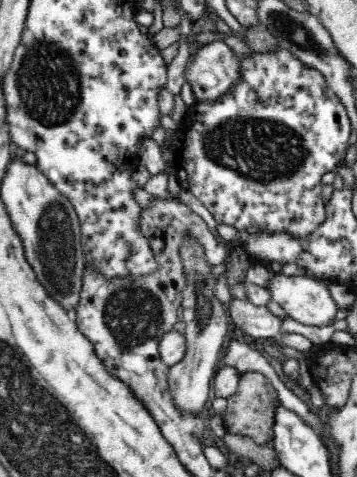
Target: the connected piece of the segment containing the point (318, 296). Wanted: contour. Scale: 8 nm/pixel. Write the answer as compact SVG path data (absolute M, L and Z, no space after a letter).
M274 271L274 276L269 280L267 289L273 295L273 306L280 305L286 310L287 316L309 326L331 326L337 320L339 306L331 297L329 284L314 280L307 276L287 276Z

